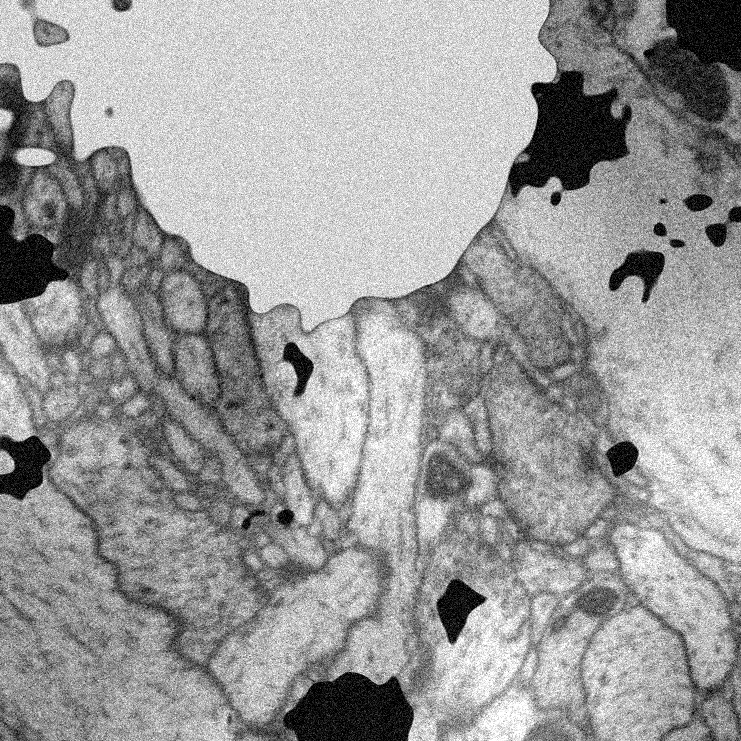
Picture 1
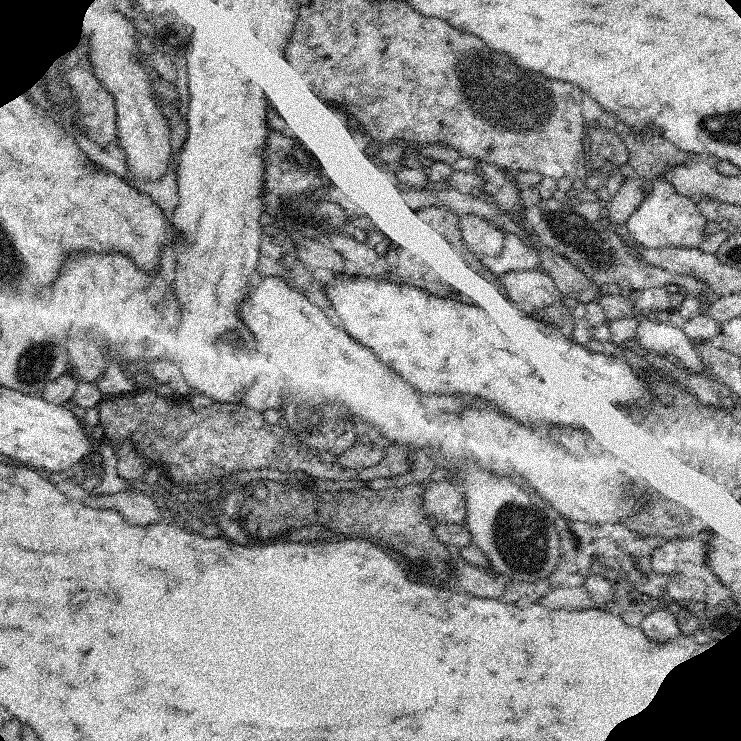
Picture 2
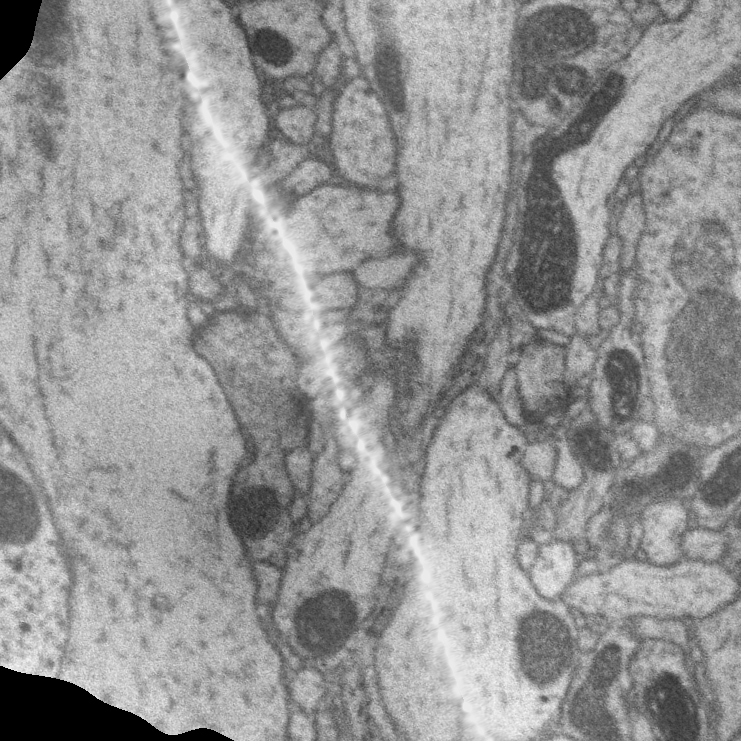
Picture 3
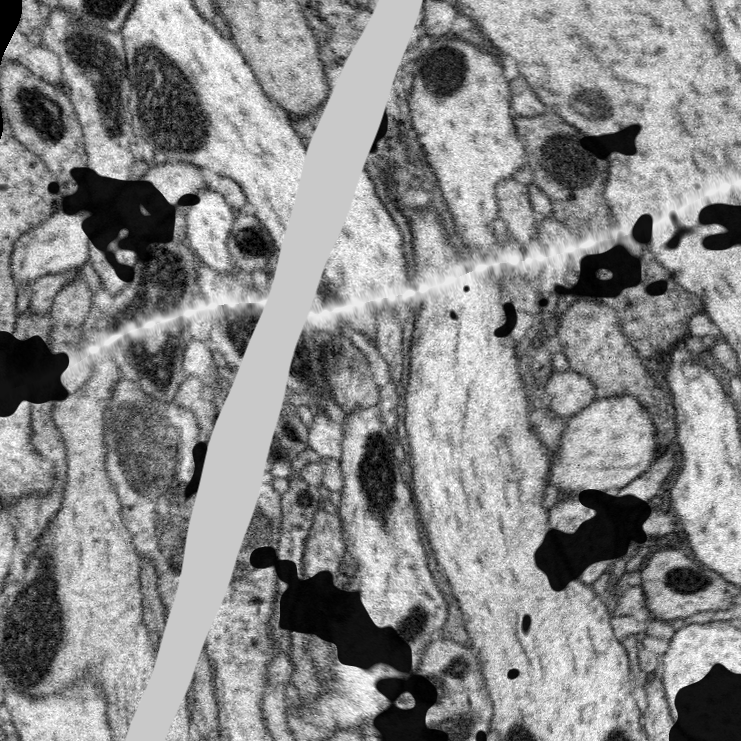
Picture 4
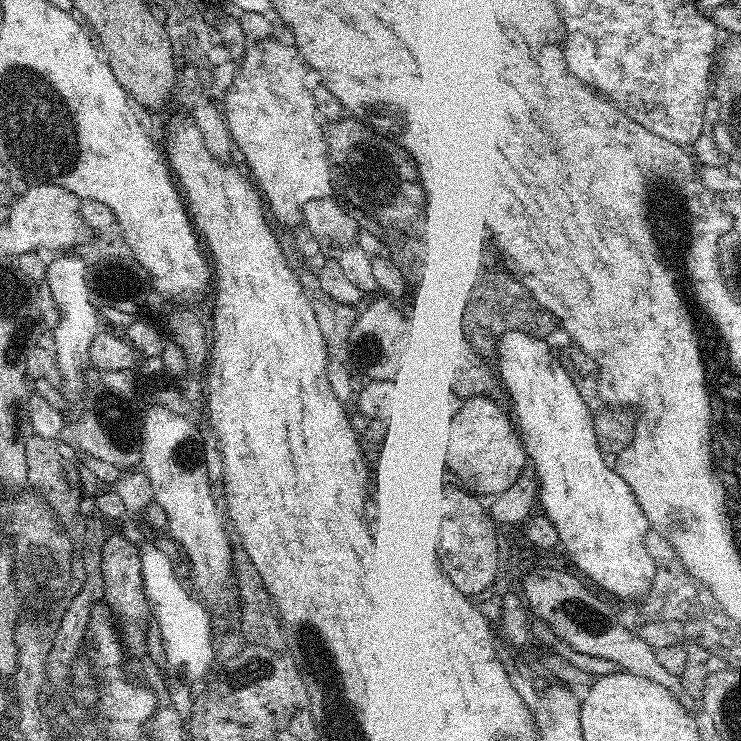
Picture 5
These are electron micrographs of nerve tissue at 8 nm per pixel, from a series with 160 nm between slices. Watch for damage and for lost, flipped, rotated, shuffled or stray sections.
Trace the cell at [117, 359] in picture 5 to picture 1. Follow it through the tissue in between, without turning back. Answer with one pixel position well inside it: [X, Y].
[184, 304]

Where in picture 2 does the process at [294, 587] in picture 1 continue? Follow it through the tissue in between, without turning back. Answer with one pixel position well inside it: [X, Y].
[219, 174]

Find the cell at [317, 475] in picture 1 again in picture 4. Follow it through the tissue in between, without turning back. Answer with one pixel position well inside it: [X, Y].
[193, 95]

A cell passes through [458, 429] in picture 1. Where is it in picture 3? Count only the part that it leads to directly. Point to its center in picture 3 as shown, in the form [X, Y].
[337, 290]

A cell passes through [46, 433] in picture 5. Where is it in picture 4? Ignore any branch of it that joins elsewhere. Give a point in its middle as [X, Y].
[197, 362]

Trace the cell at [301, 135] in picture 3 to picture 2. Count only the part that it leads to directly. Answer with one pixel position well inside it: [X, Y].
[88, 358]

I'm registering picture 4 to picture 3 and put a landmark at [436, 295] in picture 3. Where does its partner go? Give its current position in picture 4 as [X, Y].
[461, 427]

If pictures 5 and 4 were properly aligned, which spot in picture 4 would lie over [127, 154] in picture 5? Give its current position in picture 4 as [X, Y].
[249, 118]

